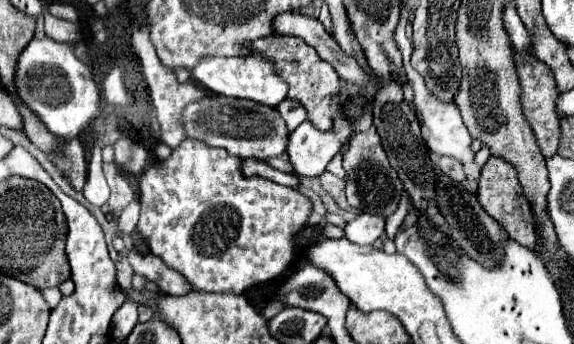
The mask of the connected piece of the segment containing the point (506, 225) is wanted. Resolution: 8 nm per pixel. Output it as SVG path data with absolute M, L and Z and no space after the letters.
M490 158L484 164L480 180L478 180L476 198L478 198L480 206L508 232L510 240L516 240L518 244L532 248L532 250L536 248L536 234L534 234L534 226L532 226L532 210L530 210L528 200L524 198L524 194L520 190L516 170L512 170L512 166L508 166L508 162L500 160L500 158Z

